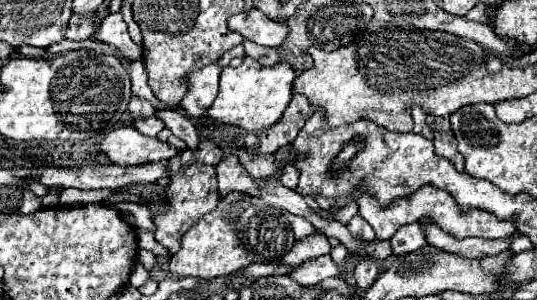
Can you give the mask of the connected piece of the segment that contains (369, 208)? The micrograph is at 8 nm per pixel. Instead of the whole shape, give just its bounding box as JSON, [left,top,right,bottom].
[358,185,516,239]

